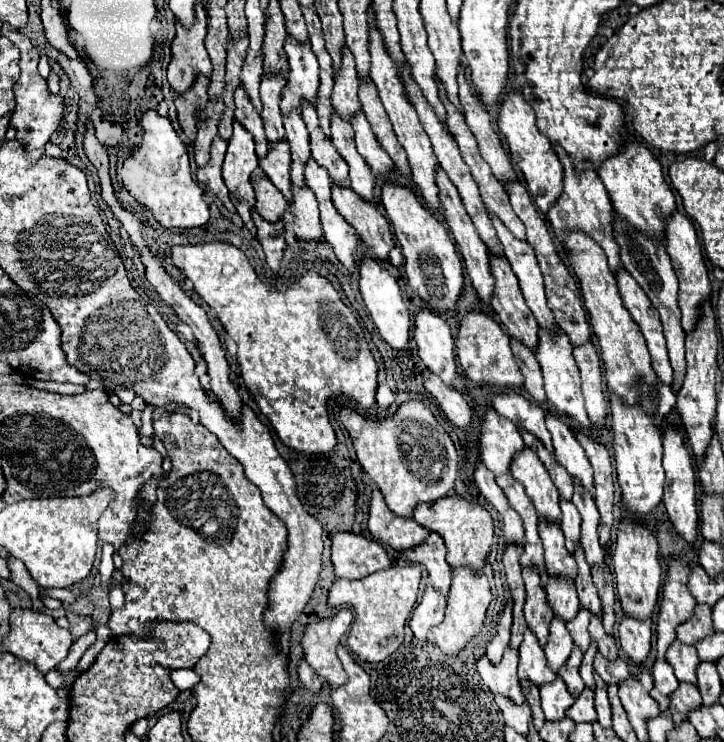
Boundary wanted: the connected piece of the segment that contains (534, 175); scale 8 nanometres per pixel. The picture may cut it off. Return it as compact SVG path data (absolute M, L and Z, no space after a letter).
M511 90L505 96L501 112L499 112L497 126L499 126L499 132L507 140L513 164L519 166L519 170L525 176L529 194L533 196L533 200L539 206L539 210L543 214L547 214L551 204L555 204L555 200L559 200L559 194L563 194L563 164L559 162L551 142L545 136L539 134L539 130L535 126L535 112L533 112L533 108L525 102L525 98L517 90Z

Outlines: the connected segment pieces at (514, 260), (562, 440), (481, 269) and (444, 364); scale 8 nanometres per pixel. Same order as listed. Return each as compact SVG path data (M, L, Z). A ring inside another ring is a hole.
M491 214L493 226L497 230L497 236L505 248L505 256L515 272L515 276L519 278L519 286L523 290L525 302L531 308L531 312L535 314L539 326L543 330L559 330L559 326L555 324L555 314L551 312L551 308L547 308L547 296L545 296L545 288L543 288L543 274L539 272L539 262L535 258L533 248L527 242L517 240L503 224L499 218L495 218Z
M547 412L545 420L547 420L547 430L553 436L557 462L569 472L569 476L573 480L577 480L583 486L585 492L593 494L595 488L593 488L593 480L591 480L591 464L589 464L589 460L585 456L585 450L577 442L575 434L563 422L563 418L559 418L557 414Z
M439 168L439 174L437 174L437 184L439 184L439 188L441 188L441 204L443 204L443 208L445 208L445 218L447 218L447 226L449 226L449 230L451 230L451 234L453 234L453 238L457 240L457 244L459 244L459 250L461 250L461 256L463 256L463 260L465 260L465 266L467 266L467 274L469 274L469 278L471 278L471 282L473 282L473 288L477 290L477 294L479 294L479 298L481 298L481 302L491 310L491 296L493 296L493 286L495 286L495 278L491 276L491 260L489 260L489 252L487 252L487 246L483 244L483 240L479 238L479 234L477 234L477 228L473 226L473 222L471 222L471 218L469 218L469 214L465 212L465 208L463 208L463 202L459 200L459 192L457 192L457 188L451 184L451 180L447 178L447 174Z
M423 308L415 316L413 338L421 362L437 374L449 388L455 388L457 364L455 364L455 342L449 324L429 308Z

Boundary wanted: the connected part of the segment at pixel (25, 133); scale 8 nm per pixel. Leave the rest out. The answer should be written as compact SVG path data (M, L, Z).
M3 24L1 28L1 36L7 36L19 50L21 50L21 76L13 86L13 94L15 94L15 110L11 114L9 126L17 130L17 140L25 146L29 160L35 164L39 162L39 158L45 152L45 144L51 140L51 134L57 132L63 126L63 112L65 112L65 100L61 94L53 94L47 88L45 78L37 72L37 64L39 64L39 50L31 44L31 40L27 36L23 36L19 30L11 28L9 24Z

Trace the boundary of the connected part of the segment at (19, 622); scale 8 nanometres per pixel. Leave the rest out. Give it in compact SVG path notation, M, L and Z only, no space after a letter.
M13 608L11 612L11 632L7 640L3 640L3 650L15 654L17 658L23 658L27 662L33 662L41 674L47 674L49 670L57 668L59 662L67 658L67 652L73 644L73 636L69 630L63 630L55 624L55 618L27 610L27 608Z

